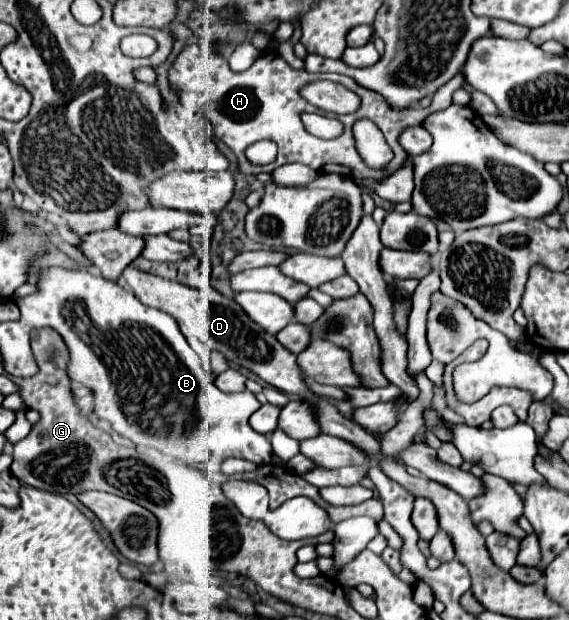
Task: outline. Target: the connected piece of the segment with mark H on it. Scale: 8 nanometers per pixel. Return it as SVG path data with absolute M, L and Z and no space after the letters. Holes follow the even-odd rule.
M188 44L176 58L176 62L172 64L170 72L168 72L168 80L172 84L172 88L184 96L188 92L196 92L196 94L204 94L204 114L210 120L210 126L214 130L214 136L218 140L222 140L236 156L240 162L240 170L246 174L260 174L260 172L272 172L282 164L290 164L290 162L300 162L306 164L310 168L314 168L316 172L324 174L324 172L336 172L336 174L344 174L344 176L354 176L358 178L380 178L380 174L392 174L392 170L396 170L396 166L400 166L400 162L404 162L404 158L408 156L402 146L398 144L400 134L410 128L410 126L420 126L430 114L446 110L452 104L452 94L454 90L464 86L464 74L458 72L448 84L440 86L434 94L434 100L428 108L408 108L408 110L392 110L384 98L360 84L356 84L352 78L348 76L340 76L340 74L308 74L308 72L300 72L294 70L286 64L286 60L282 56L278 56L276 52L268 50L262 52L262 56L254 62L254 66L246 72L234 72L228 66L228 60L222 58L216 50L212 48L198 48L198 44ZM314 80L332 80L338 84L344 84L346 88L350 88L352 92L356 92L362 98L362 106L356 114L348 114L348 116L336 116L330 112L324 112L316 106L312 106L310 102L306 102L300 96L300 88L314 82ZM302 112L316 112L328 118L338 118L346 128L344 134L334 138L334 140L322 140L316 138L312 134L306 132L304 124L300 122L300 114ZM358 118L368 118L372 120L384 134L388 146L394 152L394 158L384 166L384 168L370 168L358 154L356 146L354 146L354 134L352 134L352 126ZM258 140L272 140L278 146L278 156L274 162L266 164L266 166L256 166L252 164L244 150L258 142Z

